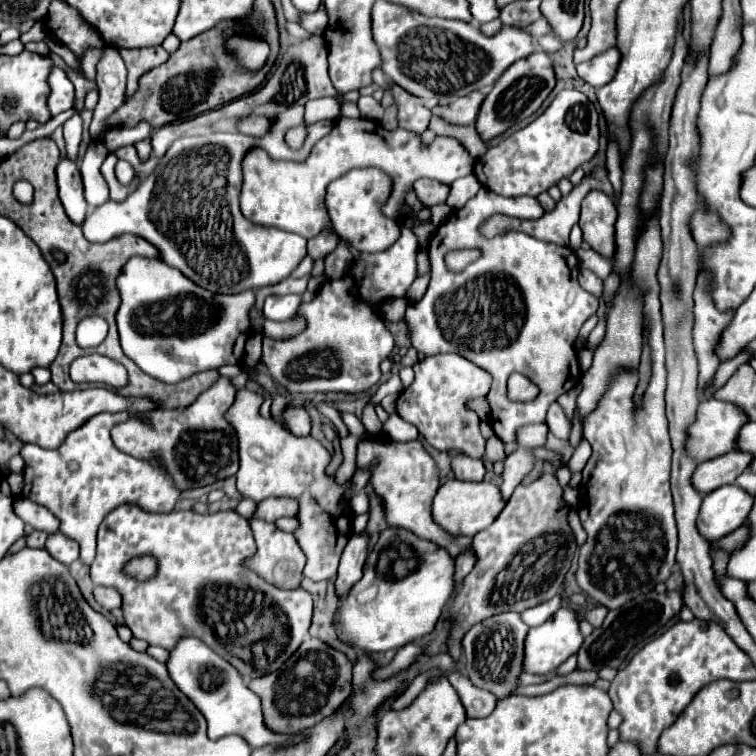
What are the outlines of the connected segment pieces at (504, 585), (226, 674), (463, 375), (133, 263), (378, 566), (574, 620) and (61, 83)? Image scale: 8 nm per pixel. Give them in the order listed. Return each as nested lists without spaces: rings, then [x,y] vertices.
[[[543,474],[537,482],[527,486],[521,484],[515,488],[497,520],[473,536],[477,564],[465,576],[463,586],[457,590],[447,610],[447,618],[451,620],[447,652],[455,662],[459,662],[463,654],[461,638],[473,624],[501,612],[523,612],[551,600],[561,590],[577,550],[561,492],[555,474]]]
[[[181,638],[179,644],[171,650],[171,658],[167,662],[167,670],[171,674],[171,680],[177,684],[177,688],[201,710],[205,720],[209,720],[209,738],[217,740],[227,734],[217,736],[217,732],[233,732],[245,738],[251,748],[263,748],[263,746],[291,746],[301,742],[299,734],[277,734],[271,728],[267,728],[261,712],[261,698],[247,688],[243,682],[243,676],[233,668],[227,660],[217,656],[213,650],[209,650],[207,644],[203,644],[199,638]]]
[[[435,354],[413,366],[415,382],[403,390],[397,412],[417,426],[419,434],[437,450],[459,450],[473,458],[483,458],[485,440],[479,432],[479,416],[465,408],[469,396],[485,396],[491,388],[491,374],[459,354]]]
[[[133,256],[125,264],[121,274],[117,276],[117,290],[121,296],[121,306],[115,318],[117,318],[121,348],[149,376],[165,384],[177,384],[197,372],[241,362],[249,332],[249,310],[255,304],[255,294],[251,290],[233,296],[211,294],[209,290],[185,278],[177,268],[171,268],[157,258],[143,258],[143,256]]]
[[[391,526],[379,534],[379,540],[373,544],[373,556],[367,558],[363,568],[363,578],[355,584],[349,596],[339,604],[337,612],[337,630],[341,640],[351,644],[355,650],[361,652],[385,652],[391,648],[401,648],[409,642],[423,638],[425,634],[433,632],[439,616],[443,614],[447,602],[455,594],[455,560],[449,552],[437,546],[431,540],[419,538],[417,534]]]
[[[569,606],[559,608],[545,624],[531,628],[525,640],[525,672],[531,674],[551,674],[559,664],[563,664],[569,656],[577,654],[583,644],[583,634],[579,630],[577,612]]]
[[[53,68],[51,76],[49,76],[49,84],[51,84],[51,96],[49,96],[51,116],[73,108],[75,90],[73,90],[71,80],[65,76],[65,72],[61,68]]]

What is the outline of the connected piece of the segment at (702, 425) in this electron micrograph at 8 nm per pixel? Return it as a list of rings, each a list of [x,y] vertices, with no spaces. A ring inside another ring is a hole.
[[[715,398],[703,400],[697,408],[697,420],[689,430],[687,448],[699,462],[717,458],[735,448],[739,430],[749,422],[743,408]]]

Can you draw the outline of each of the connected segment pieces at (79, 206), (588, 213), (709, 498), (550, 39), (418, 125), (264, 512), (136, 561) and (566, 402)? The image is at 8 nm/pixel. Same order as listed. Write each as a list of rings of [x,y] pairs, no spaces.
[[[63,158],[61,164],[57,166],[57,184],[59,184],[59,198],[65,206],[69,220],[81,226],[87,214],[87,202],[83,198],[81,172],[73,160]]]
[[[591,190],[581,204],[579,226],[583,230],[583,240],[605,258],[613,256],[613,228],[617,220],[617,208],[613,198],[601,190]]]
[[[735,484],[715,488],[703,498],[697,528],[705,540],[721,540],[745,524],[751,506],[753,496],[743,488]]]
[[[541,36],[541,38],[537,40],[537,44],[539,44],[539,48],[545,50],[547,54],[555,54],[557,50],[563,48],[563,44],[561,44],[555,36]]]
[[[393,84],[393,98],[399,106],[399,126],[417,134],[425,132],[433,114],[423,106],[423,100],[417,96],[409,96],[409,92],[397,88],[395,84]]]
[[[267,498],[267,500],[259,502],[255,516],[261,518],[261,520],[265,518],[269,522],[275,522],[281,516],[295,518],[297,510],[299,510],[299,504],[297,504],[295,498]]]
[[[133,558],[126,564],[124,572],[137,580],[147,580],[153,577],[155,560],[153,558]]]
[[[573,388],[573,390],[569,390],[569,392],[565,392],[563,396],[559,396],[557,398],[557,402],[563,406],[563,410],[565,410],[565,414],[567,414],[567,418],[573,422],[573,414],[575,414],[575,400],[577,400],[577,390]]]

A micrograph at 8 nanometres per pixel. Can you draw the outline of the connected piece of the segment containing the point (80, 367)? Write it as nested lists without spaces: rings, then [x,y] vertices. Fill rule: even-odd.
[[[87,354],[71,364],[71,380],[77,384],[99,382],[123,388],[127,386],[127,370],[115,360],[109,360],[99,354]]]

